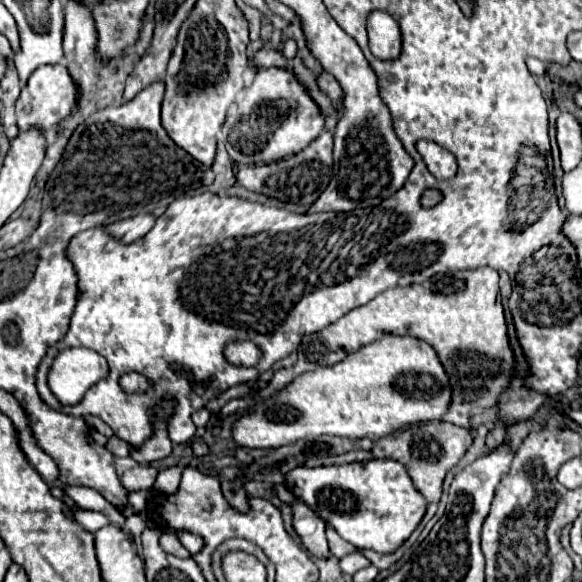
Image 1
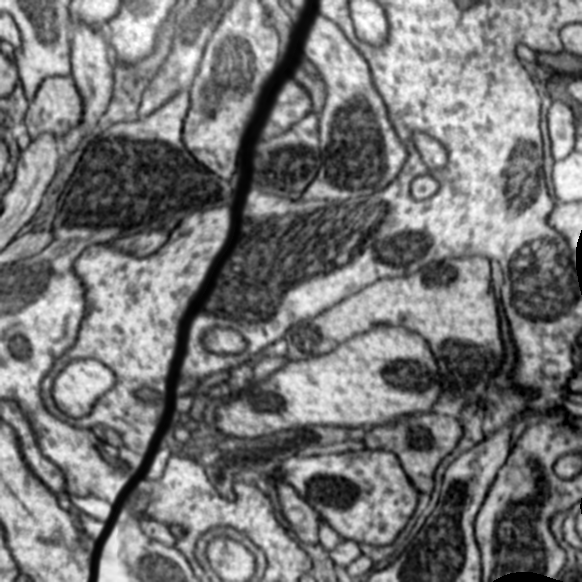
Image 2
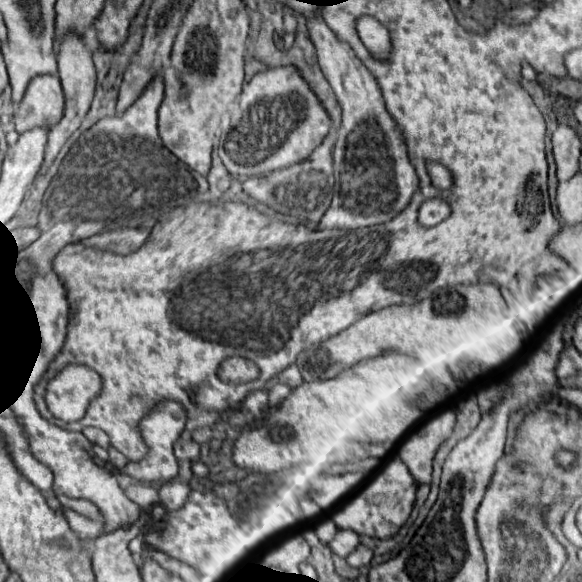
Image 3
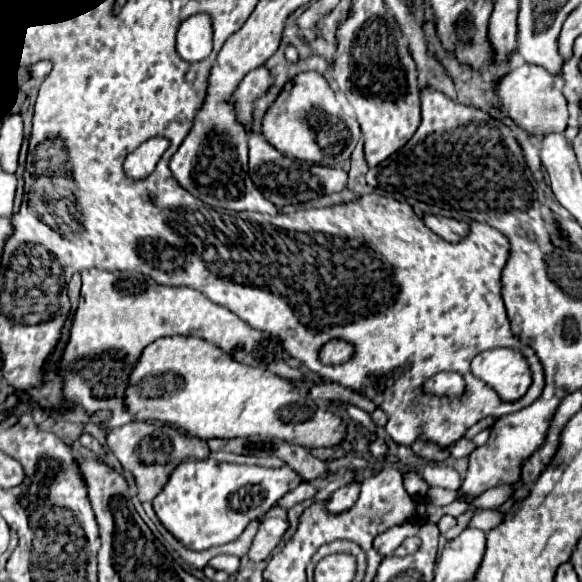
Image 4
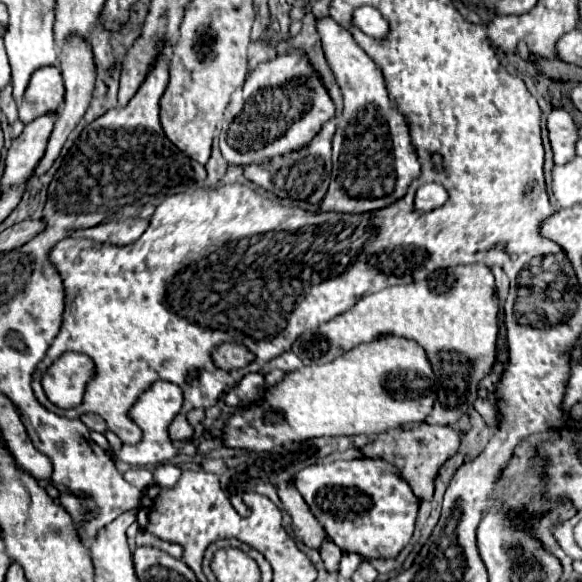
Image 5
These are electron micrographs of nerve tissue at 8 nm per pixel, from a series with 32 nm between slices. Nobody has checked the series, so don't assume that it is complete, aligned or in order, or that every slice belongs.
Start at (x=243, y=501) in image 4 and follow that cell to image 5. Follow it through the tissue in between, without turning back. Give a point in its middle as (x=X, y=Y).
(x=368, y=509)

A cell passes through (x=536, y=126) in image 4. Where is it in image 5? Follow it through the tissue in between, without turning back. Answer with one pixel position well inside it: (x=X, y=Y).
(x=45, y=94)

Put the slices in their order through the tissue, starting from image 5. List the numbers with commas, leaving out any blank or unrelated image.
5, 3, 2, 1, 4

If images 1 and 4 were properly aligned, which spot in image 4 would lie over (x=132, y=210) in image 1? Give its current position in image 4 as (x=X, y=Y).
(x=449, y=210)

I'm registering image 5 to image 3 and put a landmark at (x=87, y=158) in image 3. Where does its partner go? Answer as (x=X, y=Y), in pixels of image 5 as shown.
(x=90, y=150)

